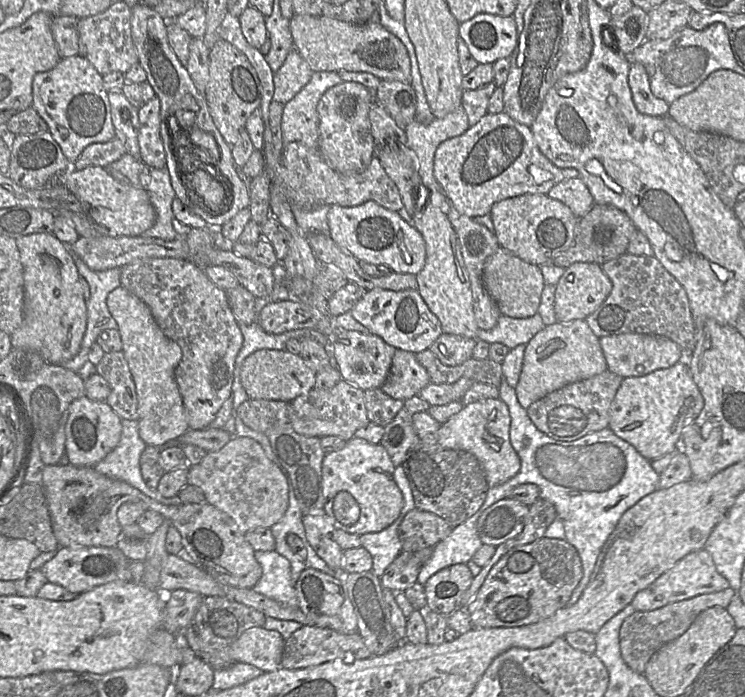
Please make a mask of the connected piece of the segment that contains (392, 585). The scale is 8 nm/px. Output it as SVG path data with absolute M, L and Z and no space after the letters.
M402 550L380 577L385 588L393 592L404 592L417 582L420 567L414 552Z

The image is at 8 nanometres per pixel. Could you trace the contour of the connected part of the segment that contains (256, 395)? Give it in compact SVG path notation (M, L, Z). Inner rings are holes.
M257 350L247 356L239 368L240 382L249 399L291 402L314 388L316 375L299 354L287 350Z

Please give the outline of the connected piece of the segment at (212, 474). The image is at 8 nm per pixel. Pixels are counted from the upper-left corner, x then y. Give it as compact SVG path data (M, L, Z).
M232 437L221 449L207 452L195 465L186 465L188 484L199 488L207 503L227 513L244 534L259 527L270 528L285 514L288 507L289 486L284 467L269 459L262 446L250 437Z

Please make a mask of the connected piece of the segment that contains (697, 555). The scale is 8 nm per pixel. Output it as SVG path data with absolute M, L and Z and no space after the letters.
M701 549L684 556L652 584L637 592L631 605L635 611L653 611L670 603L687 600L702 594L719 592L729 587L728 580L717 571L711 554L705 549Z

